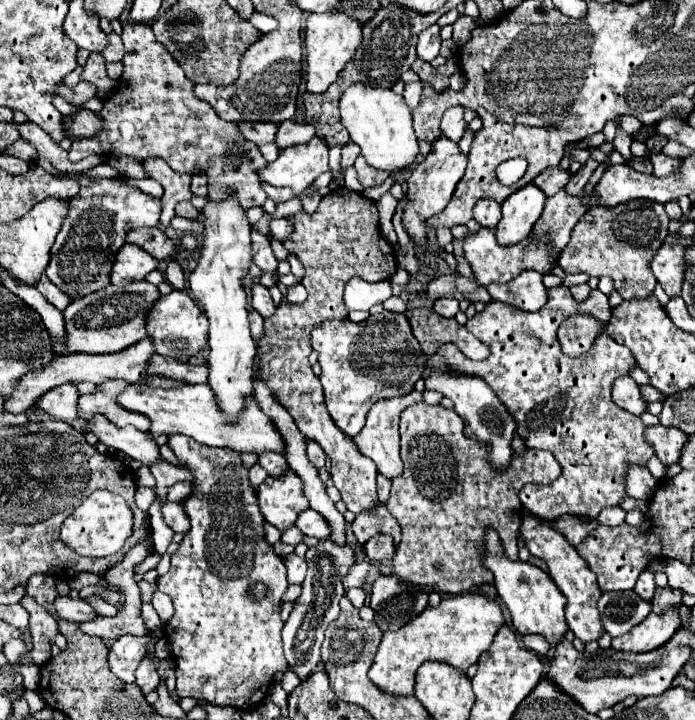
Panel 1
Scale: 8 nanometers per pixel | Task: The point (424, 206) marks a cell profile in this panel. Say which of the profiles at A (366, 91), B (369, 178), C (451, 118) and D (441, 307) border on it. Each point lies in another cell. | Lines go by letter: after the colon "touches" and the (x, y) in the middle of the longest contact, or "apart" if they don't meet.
A: touches (413, 166)
B: apart
C: touches (449, 140)
D: apart

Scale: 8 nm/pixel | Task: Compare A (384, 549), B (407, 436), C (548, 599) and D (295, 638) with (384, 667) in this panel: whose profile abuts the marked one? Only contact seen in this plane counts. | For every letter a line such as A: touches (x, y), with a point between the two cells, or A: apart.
A: apart
B: touches (458, 593)
C: touches (502, 605)
D: apart

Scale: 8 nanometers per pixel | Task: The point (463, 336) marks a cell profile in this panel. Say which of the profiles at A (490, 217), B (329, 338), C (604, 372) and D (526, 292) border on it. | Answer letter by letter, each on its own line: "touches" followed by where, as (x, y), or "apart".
A: apart
B: touches (414, 336)
C: touches (460, 351)
D: apart

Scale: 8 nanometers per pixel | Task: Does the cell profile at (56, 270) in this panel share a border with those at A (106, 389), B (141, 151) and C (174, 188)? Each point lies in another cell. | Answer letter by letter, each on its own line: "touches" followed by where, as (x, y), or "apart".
A: apart
B: apart
C: touches (161, 209)

